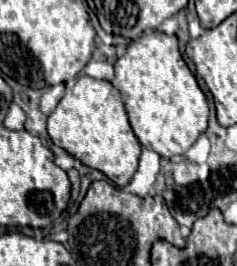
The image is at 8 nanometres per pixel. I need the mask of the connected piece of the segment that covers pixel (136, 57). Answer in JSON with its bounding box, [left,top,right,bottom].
[113,32,207,160]

